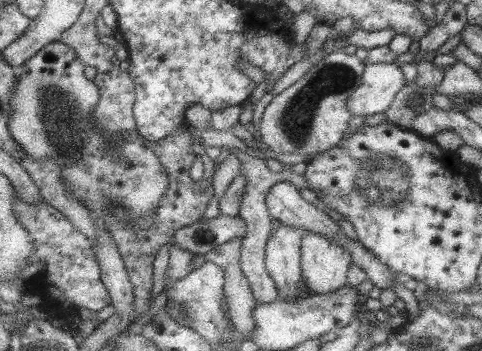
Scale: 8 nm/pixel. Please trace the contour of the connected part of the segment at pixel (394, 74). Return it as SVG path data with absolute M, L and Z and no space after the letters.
M395 63L364 64L361 84L349 95L345 109L352 116L383 113L396 98L397 91L403 90L405 81L401 69Z

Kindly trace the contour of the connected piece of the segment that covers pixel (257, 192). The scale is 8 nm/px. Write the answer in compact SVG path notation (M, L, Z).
M228 148L230 153L234 153L240 163L239 175L245 179L245 188L240 199L240 206L237 216L243 219L247 232L241 239L241 255L239 255L239 266L243 272L243 278L249 282L249 290L253 292L253 299L257 305L268 304L276 301L277 291L275 284L264 269L264 246L269 236L269 224L271 216L266 209L265 195L273 184L281 181L290 181L293 186L301 185L306 187L307 183L302 174L296 174L288 168L282 171L271 171L259 157L241 152L238 148Z

